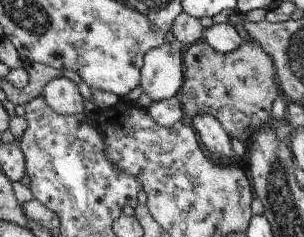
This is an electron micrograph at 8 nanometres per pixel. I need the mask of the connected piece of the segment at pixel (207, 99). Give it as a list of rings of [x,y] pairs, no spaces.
[[[204,39],[184,48],[184,81],[180,103],[188,121],[198,114],[214,116],[223,130],[247,144],[250,133],[271,122],[274,100],[280,95],[272,58],[256,43],[244,42],[230,53],[217,52]]]

